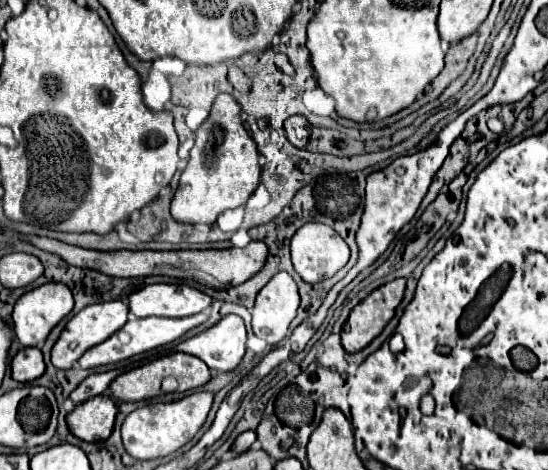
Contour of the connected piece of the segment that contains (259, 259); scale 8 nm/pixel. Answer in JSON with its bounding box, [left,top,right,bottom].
[20,236,268,290]

